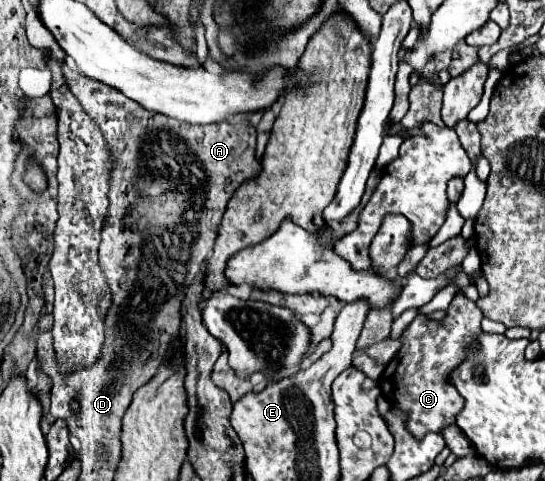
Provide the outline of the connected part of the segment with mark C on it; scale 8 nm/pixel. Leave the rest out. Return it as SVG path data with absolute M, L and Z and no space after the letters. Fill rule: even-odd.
M457 292L451 300L445 318L433 320L425 314L417 318L399 336L401 348L395 358L385 366L379 386L381 394L405 414L405 428L413 438L423 440L429 432L443 432L443 428L455 424L455 416L463 408L463 396L451 384L451 372L467 360L471 348L479 350L475 340L479 338L483 312L465 294Z

